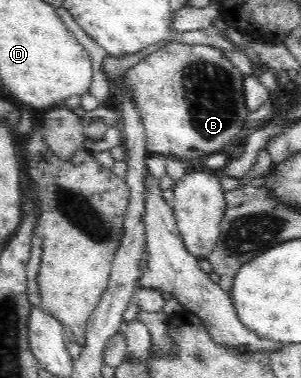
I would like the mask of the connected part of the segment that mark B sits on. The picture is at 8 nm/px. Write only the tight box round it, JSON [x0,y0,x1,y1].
[123,40,249,161]

